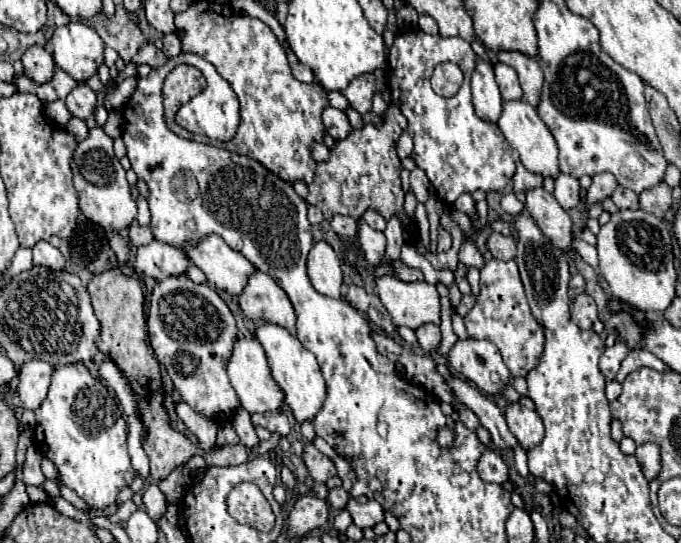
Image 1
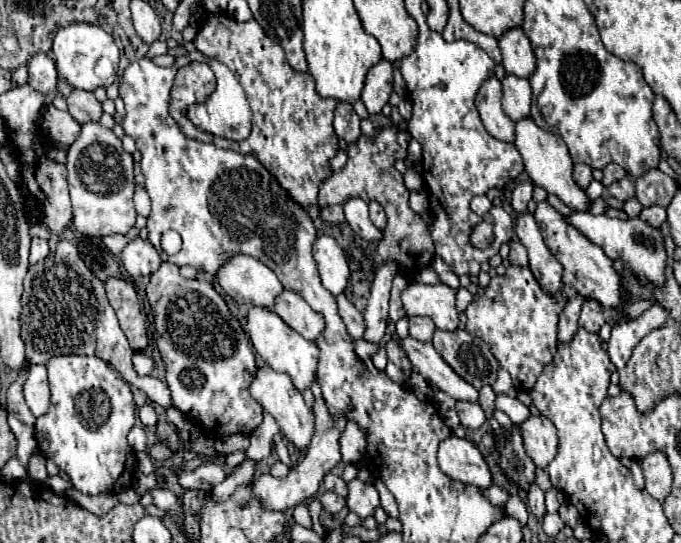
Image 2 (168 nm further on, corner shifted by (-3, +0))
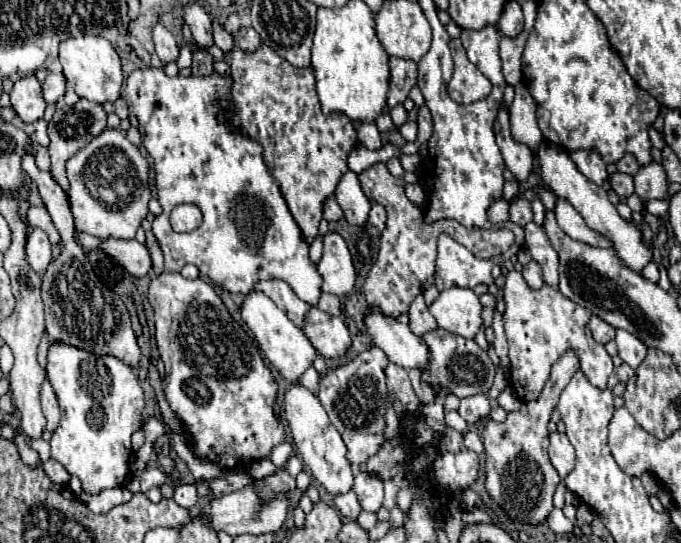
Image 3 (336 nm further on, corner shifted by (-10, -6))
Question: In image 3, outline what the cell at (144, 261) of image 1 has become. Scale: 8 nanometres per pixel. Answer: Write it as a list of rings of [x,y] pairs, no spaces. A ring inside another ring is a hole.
[[[108,237],[102,241],[100,251],[114,257],[134,277],[144,277],[152,269],[152,259],[150,259],[148,249],[136,239],[126,241],[126,239]]]

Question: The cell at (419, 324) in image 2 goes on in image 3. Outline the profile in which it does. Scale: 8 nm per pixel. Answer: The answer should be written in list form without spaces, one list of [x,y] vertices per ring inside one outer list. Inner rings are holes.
[[[422,295],[414,297],[414,301],[410,303],[410,311],[408,311],[408,315],[410,315],[410,323],[408,323],[408,327],[410,327],[412,333],[418,335],[418,337],[438,327],[438,325],[436,325],[436,319],[432,317],[432,313],[430,313],[428,305],[424,303],[424,297],[422,297]]]

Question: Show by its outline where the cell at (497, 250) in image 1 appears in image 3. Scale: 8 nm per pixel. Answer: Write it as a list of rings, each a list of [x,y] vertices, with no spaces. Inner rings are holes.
[[[530,261],[524,269],[522,269],[522,275],[526,279],[526,283],[530,285],[530,289],[540,289],[544,285],[542,281],[542,269],[536,261]]]

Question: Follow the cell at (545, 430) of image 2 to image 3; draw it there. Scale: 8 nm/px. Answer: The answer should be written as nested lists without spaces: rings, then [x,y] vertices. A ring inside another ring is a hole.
[[[552,433],[550,435],[550,461],[556,467],[556,471],[560,473],[560,477],[564,479],[572,469],[574,469],[574,461],[576,461],[576,453],[572,443],[568,441],[568,437],[564,433]]]

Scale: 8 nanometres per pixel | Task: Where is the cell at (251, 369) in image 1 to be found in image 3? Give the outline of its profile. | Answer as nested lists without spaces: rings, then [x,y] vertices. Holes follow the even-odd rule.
[[[292,385],[286,391],[286,419],[290,423],[294,443],[296,443],[298,451],[302,453],[304,465],[312,471],[316,481],[332,495],[348,493],[352,489],[352,483],[354,483],[350,461],[346,457],[348,449],[344,445],[340,433],[336,431],[336,427],[330,423],[318,397],[302,385]]]

